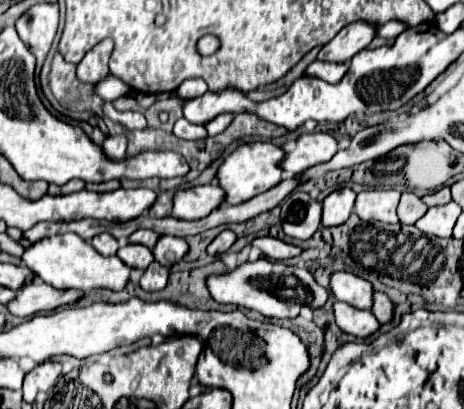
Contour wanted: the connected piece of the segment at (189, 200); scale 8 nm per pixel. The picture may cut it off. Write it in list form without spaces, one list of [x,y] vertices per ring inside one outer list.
[[[196,185],[176,191],[172,215],[184,221],[202,219],[222,203],[224,191],[218,185]]]

